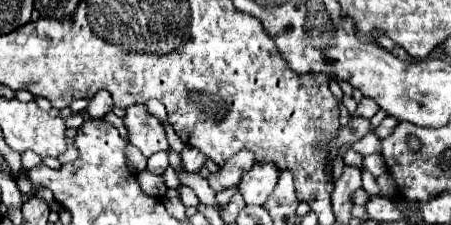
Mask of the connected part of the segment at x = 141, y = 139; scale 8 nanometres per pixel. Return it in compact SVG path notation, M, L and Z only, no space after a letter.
M145 105L127 107L123 123L129 131L129 143L135 145L145 157L151 157L157 151L169 149L163 125L153 115L147 113Z

